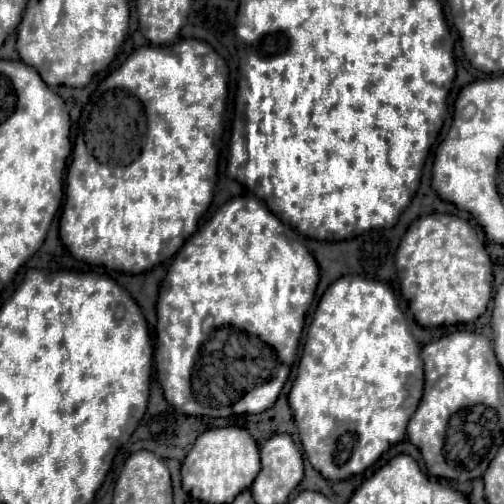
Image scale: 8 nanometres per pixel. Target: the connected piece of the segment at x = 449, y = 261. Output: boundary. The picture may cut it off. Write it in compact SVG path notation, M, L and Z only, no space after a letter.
M426 215L416 219L396 251L396 271L402 297L422 327L468 323L484 315L492 297L492 263L476 231L456 215Z

